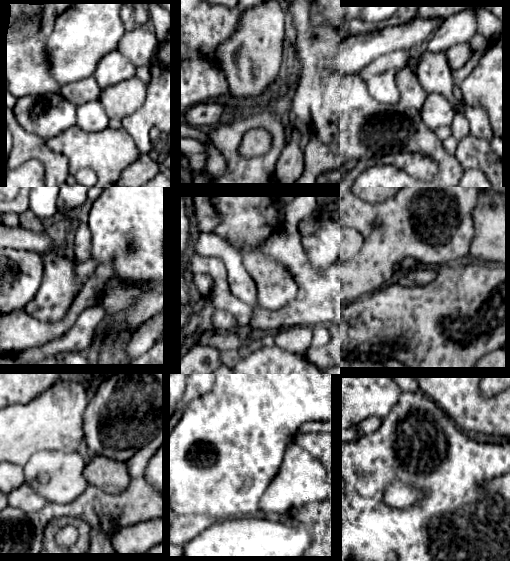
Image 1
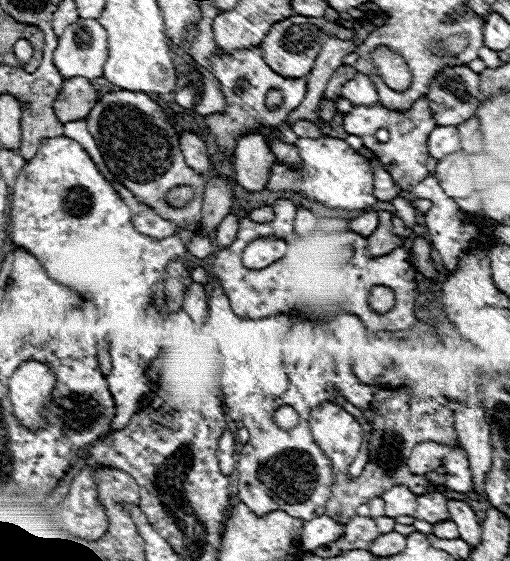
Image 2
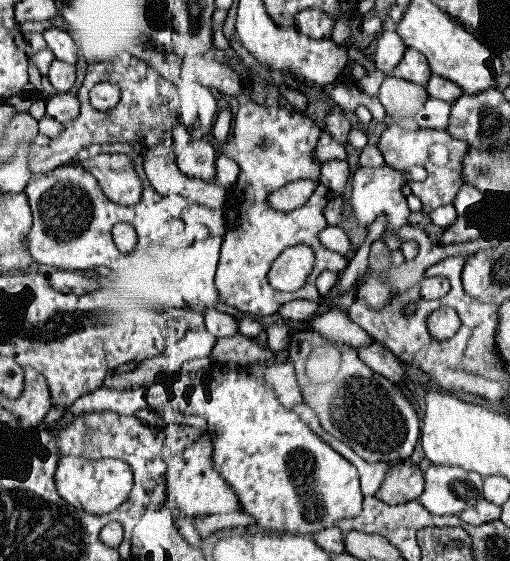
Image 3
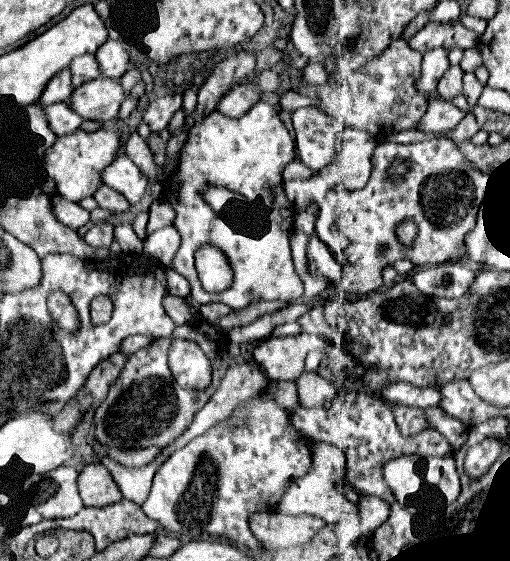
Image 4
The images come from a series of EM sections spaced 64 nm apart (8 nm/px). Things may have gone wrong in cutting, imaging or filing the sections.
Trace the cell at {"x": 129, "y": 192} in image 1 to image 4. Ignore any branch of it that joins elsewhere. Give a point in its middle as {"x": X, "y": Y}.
{"x": 123, "y": 175}

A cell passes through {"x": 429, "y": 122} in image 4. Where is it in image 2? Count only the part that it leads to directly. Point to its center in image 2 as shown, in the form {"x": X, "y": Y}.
{"x": 398, "y": 501}

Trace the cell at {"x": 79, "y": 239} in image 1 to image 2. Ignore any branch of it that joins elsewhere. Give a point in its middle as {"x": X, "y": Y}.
{"x": 306, "y": 130}

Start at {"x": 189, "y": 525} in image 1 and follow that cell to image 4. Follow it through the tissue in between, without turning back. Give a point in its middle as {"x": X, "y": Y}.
{"x": 165, "y": 545}

